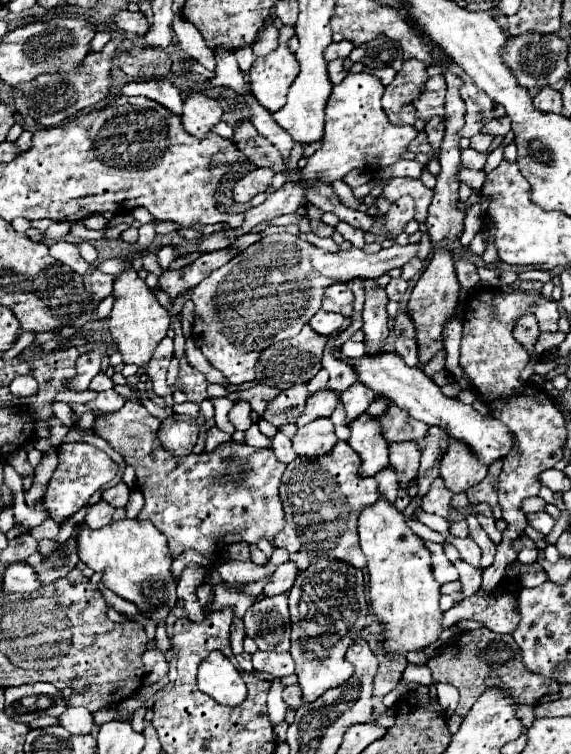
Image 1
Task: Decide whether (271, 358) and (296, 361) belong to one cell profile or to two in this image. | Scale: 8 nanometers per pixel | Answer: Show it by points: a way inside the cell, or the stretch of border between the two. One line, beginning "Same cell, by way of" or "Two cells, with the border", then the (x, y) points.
Same cell, by way of (284, 358)

